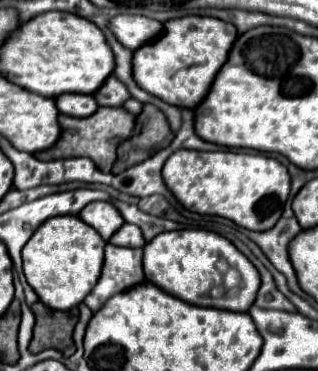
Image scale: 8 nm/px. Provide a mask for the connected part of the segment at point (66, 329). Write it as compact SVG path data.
M37 301L35 305L31 305L33 313L35 313L35 331L33 331L33 339L29 345L31 353L39 353L43 349L57 349L63 355L71 355L75 351L73 345L73 327L77 323L77 315L79 311L53 311L49 307L45 307L41 301Z

